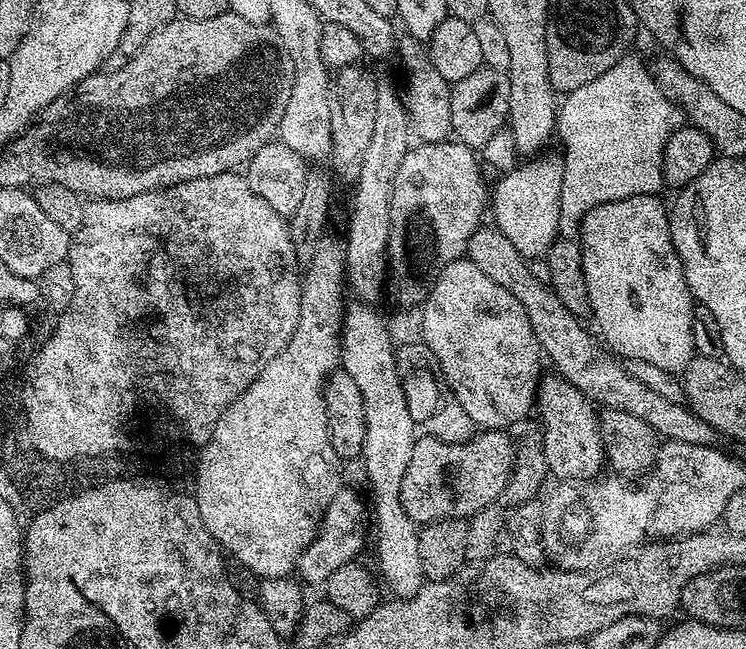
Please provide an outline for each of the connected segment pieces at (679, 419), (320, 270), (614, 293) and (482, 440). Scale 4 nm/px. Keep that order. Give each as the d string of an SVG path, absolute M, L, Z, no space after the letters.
M477 228L468 243L466 260L478 270L482 270L486 278L510 290L510 294L514 294L514 298L522 302L530 318L530 330L534 330L534 338L540 343L540 351L546 357L547 363L549 360L562 379L582 390L582 394L592 401L593 405L604 410L622 410L626 414L634 414L634 418L642 418L642 422L653 428L657 437L668 442L694 446L713 446L717 443L717 432L694 415L687 403L666 402L666 398L654 394L654 390L642 386L642 382L631 376L627 367L620 363L607 347L602 346L595 335L592 337L580 325L583 323L577 316L570 314L570 310L562 306L551 287L543 279L536 280L535 274L528 269L529 261L521 256L518 250L514 250L514 242L502 235L499 228Z
M324 246L317 247L316 253L312 255L311 260L307 261L305 268L308 269L305 270L304 280L302 279L300 284L300 320L296 323L296 329L292 331L292 336L283 350L257 374L254 382L250 382L250 386L246 386L246 390L240 397L212 425L212 435L208 437L208 445L204 452L204 464L200 464L200 488L196 491L200 496L200 508L204 508L206 530L210 530L210 534L216 539L216 543L229 557L232 555L242 567L249 568L256 575L256 578L265 580L293 575L300 555L304 553L306 546L315 538L316 529L320 527L320 520L324 517L324 512L330 506L334 494L338 494L338 490L342 486L342 480L340 480L342 461L340 455L333 450L328 433L328 419L324 409L324 381L337 371L340 364L339 334L342 313L346 307L346 299L344 300L345 285L342 283L342 272L338 267L337 253L335 256L330 249L324 248Z
M656 194L635 196L590 210L580 223L578 243L586 274L586 290L590 294L590 316L600 327L603 343L625 361L650 362L653 366L662 366L662 370L680 374L694 355L690 334L694 301L672 241L670 212L660 198Z
M480 430L471 440L461 444L442 442L433 436L421 435L414 446L401 484L401 504L413 523L423 526L439 520L462 520L495 502L506 486L512 468L514 440L508 435L504 430Z

